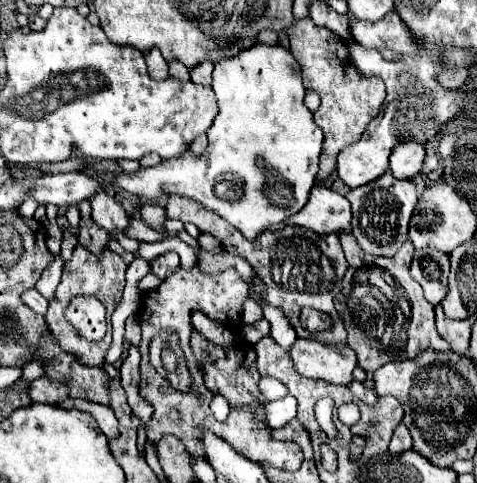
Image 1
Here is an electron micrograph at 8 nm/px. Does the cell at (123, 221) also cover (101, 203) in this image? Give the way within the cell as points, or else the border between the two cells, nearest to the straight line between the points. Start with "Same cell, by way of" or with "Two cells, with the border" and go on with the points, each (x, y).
Same cell, by way of (110, 212)

